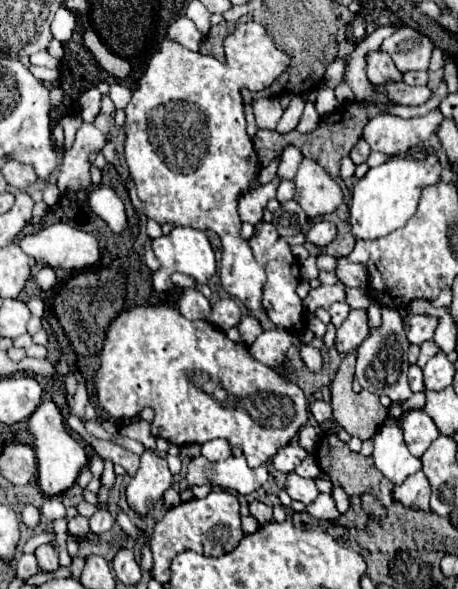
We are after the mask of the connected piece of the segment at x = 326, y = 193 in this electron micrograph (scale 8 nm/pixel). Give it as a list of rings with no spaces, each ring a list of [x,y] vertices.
[[[302,160],[296,174],[296,196],[308,218],[326,216],[334,212],[342,200],[342,188],[328,176],[328,172],[314,160]]]

